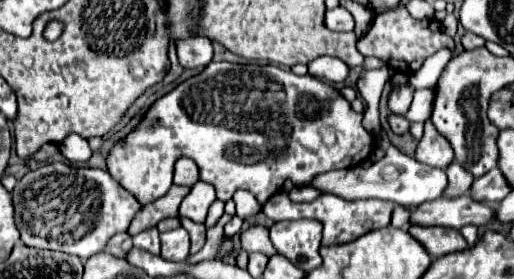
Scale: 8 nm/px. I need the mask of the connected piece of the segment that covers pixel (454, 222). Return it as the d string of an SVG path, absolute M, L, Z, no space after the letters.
M470 196L460 198L438 198L432 202L424 202L418 206L412 216L410 224L414 226L444 226L444 228L462 228L466 224L482 226L492 220L492 206L474 202Z

